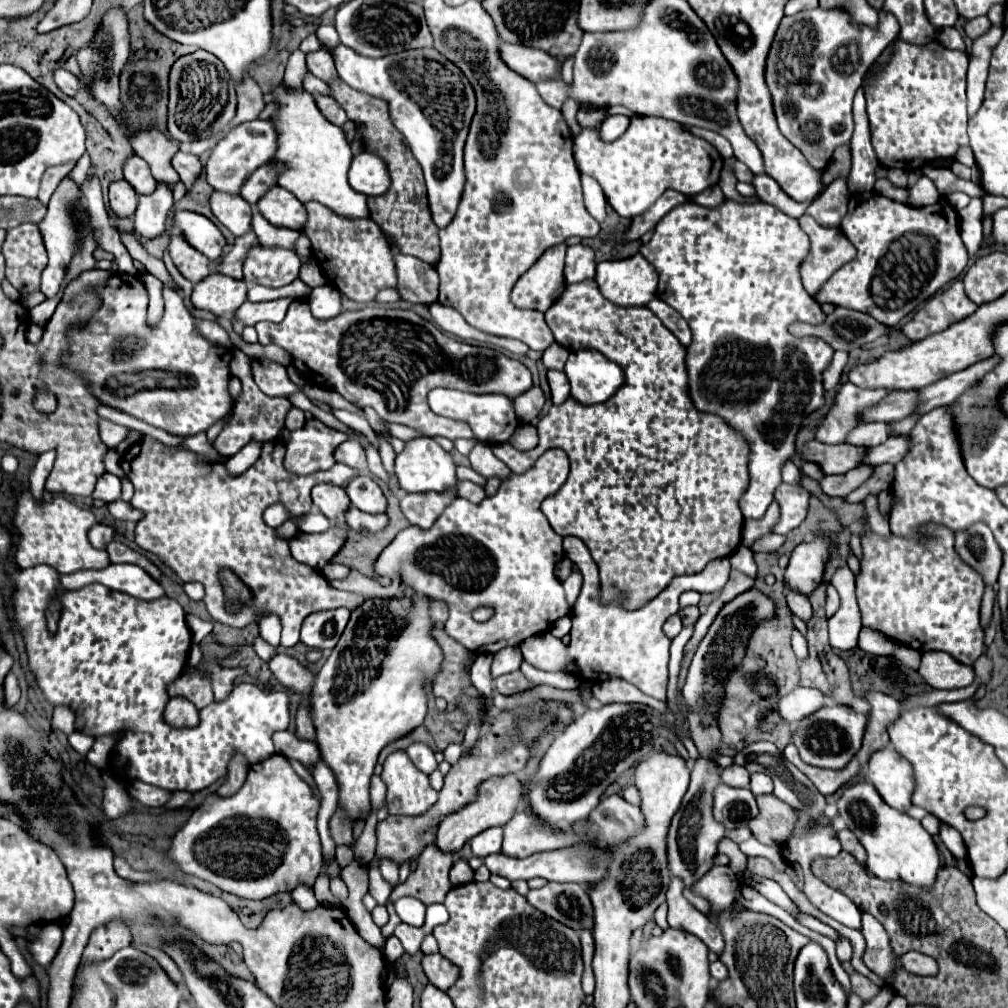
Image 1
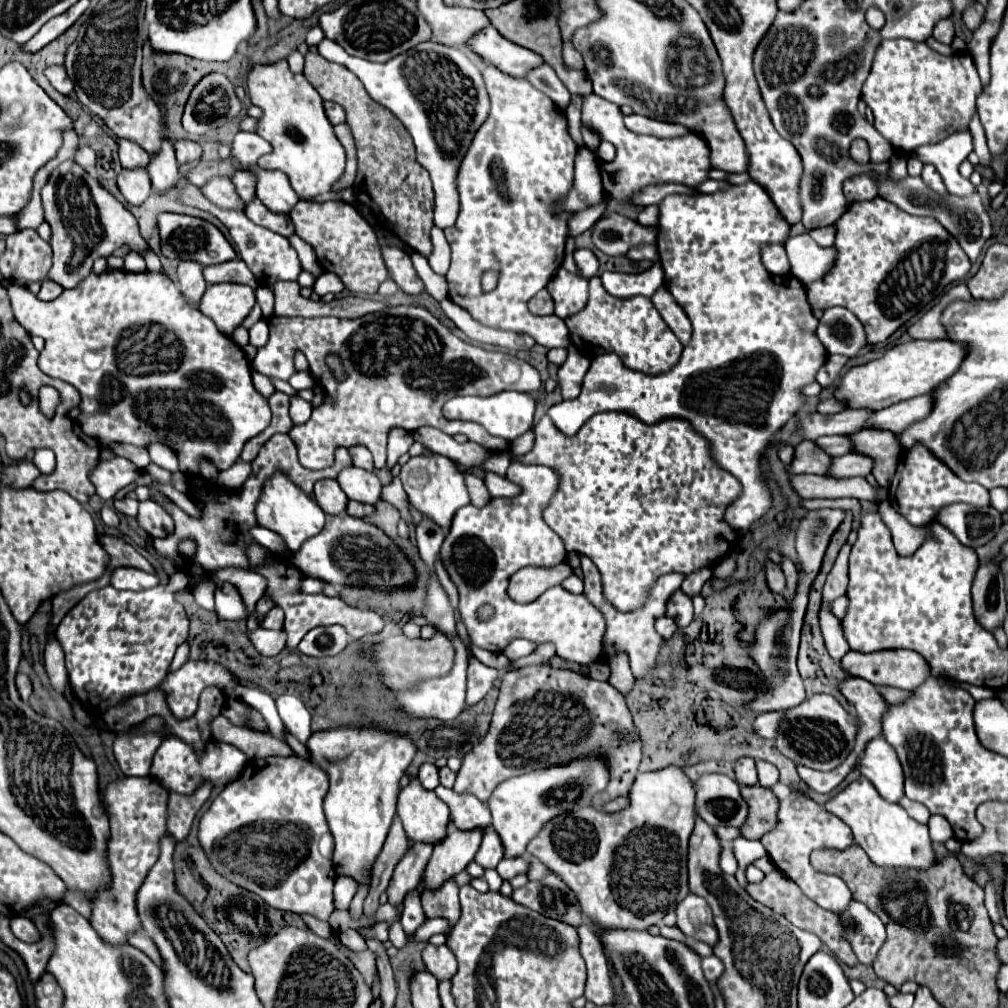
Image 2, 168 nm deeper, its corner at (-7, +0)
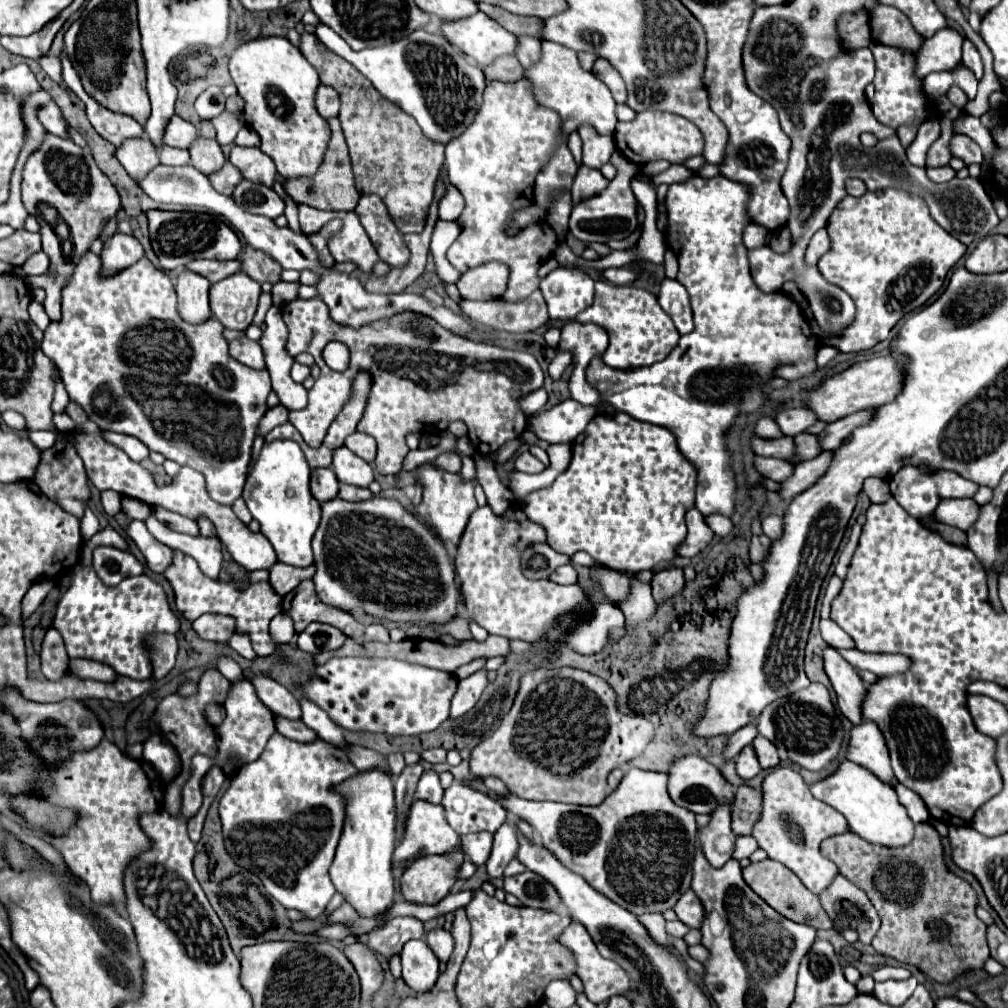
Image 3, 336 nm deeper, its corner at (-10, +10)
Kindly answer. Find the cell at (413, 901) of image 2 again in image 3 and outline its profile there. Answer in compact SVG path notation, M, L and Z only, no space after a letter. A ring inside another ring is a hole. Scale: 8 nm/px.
M409 940L401 952L403 980L415 992L429 992L439 976L439 960L425 940Z

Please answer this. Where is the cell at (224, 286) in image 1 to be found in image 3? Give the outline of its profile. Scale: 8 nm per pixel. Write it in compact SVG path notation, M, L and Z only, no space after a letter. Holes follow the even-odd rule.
M237 272L235 276L229 276L211 286L211 312L225 328L247 330L255 316L259 294L261 286L245 272Z

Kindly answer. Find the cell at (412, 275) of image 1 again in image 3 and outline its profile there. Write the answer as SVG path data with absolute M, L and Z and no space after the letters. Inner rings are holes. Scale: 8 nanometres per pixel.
M363 194L355 212L381 260L393 268L403 268L411 254L403 242L403 234L399 228L395 228L395 222L391 220L383 200L379 200L375 194Z

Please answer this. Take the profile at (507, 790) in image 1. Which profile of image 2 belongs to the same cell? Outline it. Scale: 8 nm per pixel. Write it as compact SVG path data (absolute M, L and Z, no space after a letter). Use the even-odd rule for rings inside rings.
M456 830L450 832L448 838L434 848L426 864L422 874L424 888L438 890L444 882L462 872L474 860L482 834L484 830L476 830L476 834L456 834Z

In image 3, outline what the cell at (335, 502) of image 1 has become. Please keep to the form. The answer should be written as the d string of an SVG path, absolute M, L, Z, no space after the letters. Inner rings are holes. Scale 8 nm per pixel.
M317 468L311 472L311 494L319 502L339 496L339 480L335 480L335 472L331 472L331 468Z

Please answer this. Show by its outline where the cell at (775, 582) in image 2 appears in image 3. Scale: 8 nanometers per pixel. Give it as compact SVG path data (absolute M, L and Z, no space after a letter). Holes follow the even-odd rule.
M753 536L751 538L751 546L749 546L749 554L751 554L751 562L761 564L763 558L767 558L769 548L771 548L771 540L767 540L767 536Z

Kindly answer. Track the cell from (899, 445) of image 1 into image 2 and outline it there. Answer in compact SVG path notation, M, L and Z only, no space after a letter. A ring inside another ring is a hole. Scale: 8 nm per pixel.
M844 454L830 460L828 474L830 478L852 478L852 476L868 476L872 470L872 460L860 454Z

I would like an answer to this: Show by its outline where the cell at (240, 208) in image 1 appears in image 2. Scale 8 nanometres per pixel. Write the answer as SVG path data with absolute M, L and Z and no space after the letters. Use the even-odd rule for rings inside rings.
M214 176L202 186L202 194L216 202L216 206L236 206L236 210L244 210L244 202L236 198L236 190L232 188L230 178L224 176Z

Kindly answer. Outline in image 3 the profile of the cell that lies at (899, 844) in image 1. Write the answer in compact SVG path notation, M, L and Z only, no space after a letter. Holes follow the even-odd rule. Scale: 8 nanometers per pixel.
M845 760L837 768L835 774L831 774L829 778L821 782L815 782L811 786L811 792L821 802L839 810L847 818L849 828L871 844L879 844L887 848L901 848L913 840L915 822L911 822L911 818L907 816L907 810L903 810L903 804L899 804L895 788L881 782L867 768L855 762Z

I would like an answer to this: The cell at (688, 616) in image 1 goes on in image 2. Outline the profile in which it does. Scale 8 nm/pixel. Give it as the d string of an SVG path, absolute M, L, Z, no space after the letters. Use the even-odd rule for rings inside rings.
M676 590L670 596L668 604L666 604L666 616L672 618L678 628L688 626L692 622L692 618L694 618L694 610L692 610L690 596L686 596L682 590Z

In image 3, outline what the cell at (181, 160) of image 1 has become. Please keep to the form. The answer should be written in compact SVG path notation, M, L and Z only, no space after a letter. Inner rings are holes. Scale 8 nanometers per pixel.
M177 114L169 120L165 128L165 144L173 148L189 148L189 144L195 142L195 136L199 136L197 128Z

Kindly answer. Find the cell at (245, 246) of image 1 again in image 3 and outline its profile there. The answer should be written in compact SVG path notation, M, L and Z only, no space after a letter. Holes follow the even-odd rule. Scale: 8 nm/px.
M193 260L185 268L205 276L209 282L215 284L215 282L239 272L241 270L241 260L229 260L229 262L221 262L221 260Z

